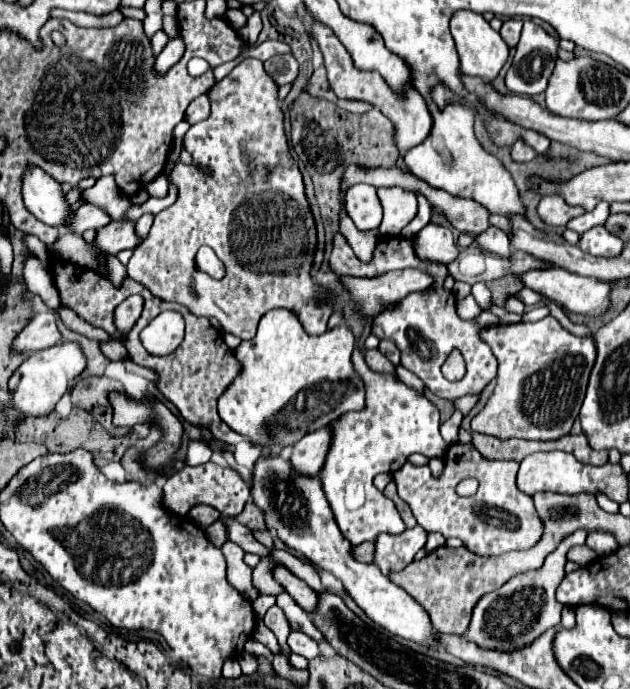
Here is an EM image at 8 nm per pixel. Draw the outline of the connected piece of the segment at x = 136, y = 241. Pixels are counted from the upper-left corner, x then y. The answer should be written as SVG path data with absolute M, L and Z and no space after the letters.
M111 221L107 227L97 231L97 239L93 241L103 253L117 255L123 249L135 249L143 243L143 237L135 231L135 221Z

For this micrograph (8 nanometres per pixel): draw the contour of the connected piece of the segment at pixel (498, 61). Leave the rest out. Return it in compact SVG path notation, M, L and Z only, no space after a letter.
M461 9L455 11L451 17L451 35L457 45L457 53L461 59L461 71L469 77L481 77L481 79L495 79L505 65L509 57L509 47L501 39L501 35L491 29L491 25L483 19L483 15Z

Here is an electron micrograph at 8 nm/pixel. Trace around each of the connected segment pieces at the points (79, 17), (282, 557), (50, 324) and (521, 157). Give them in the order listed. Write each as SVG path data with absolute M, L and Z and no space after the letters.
M63 11L61 17L65 17L71 23L85 28L108 28L115 23L121 23L121 19L123 19L123 15L119 11L101 15L101 17L99 15L89 15L89 13L83 13L83 11Z
M275 549L275 559L279 559L293 575L297 575L299 579L303 579L307 585L311 585L317 593L325 593L325 587L321 585L321 577L315 571L315 567L311 563L305 563L301 559L297 559L295 555L291 555L289 551L277 551Z
M45 311L45 313L39 313L33 317L33 321L15 339L13 347L15 347L15 351L35 353L35 351L47 349L51 345L57 345L59 341L61 341L61 333L57 329L57 313Z
M521 139L515 143L515 147L513 147L513 159L515 161L531 161L535 157L537 157L537 153L527 143L523 143Z

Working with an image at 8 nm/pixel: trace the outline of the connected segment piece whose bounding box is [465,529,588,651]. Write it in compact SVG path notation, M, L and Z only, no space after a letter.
M578 529L567 535L559 543L555 553L547 557L543 569L521 573L509 579L503 587L499 587L491 595L485 595L473 609L473 619L465 633L465 639L471 639L479 647L513 651L519 647L527 647L527 643L533 643L543 631L555 627L561 621L561 609L563 609L563 605L557 603L555 599L555 589L559 587L565 576L567 552L573 546L584 545L587 535L588 532L584 529Z

